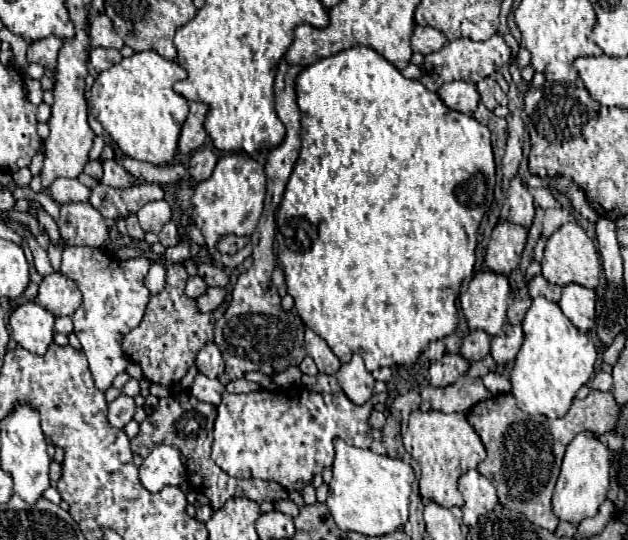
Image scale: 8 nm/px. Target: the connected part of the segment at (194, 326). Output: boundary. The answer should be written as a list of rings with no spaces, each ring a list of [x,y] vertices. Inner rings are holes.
[[[167,265],[167,293],[153,295],[143,321],[125,335],[123,339],[123,351],[133,361],[139,363],[143,369],[143,375],[151,383],[173,387],[179,383],[185,373],[195,365],[197,351],[213,341],[213,313],[199,313],[193,299],[185,297],[183,287],[187,283],[187,271],[185,265]]]

